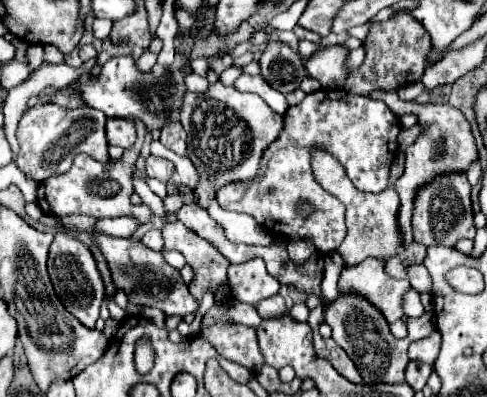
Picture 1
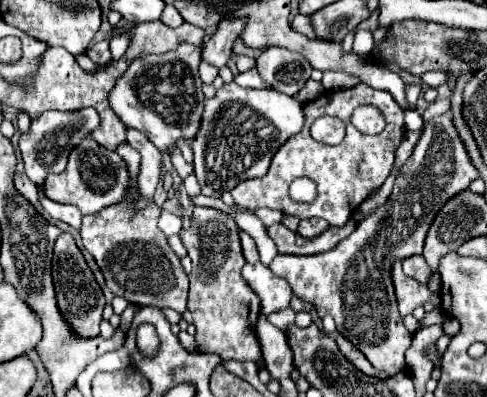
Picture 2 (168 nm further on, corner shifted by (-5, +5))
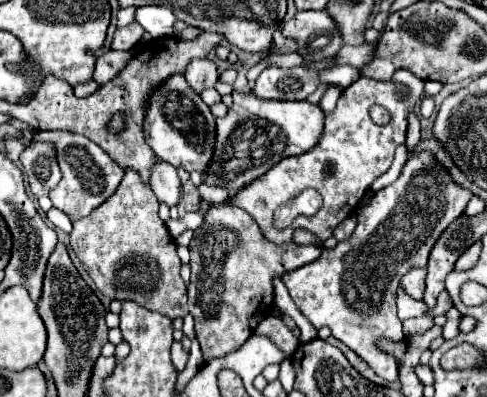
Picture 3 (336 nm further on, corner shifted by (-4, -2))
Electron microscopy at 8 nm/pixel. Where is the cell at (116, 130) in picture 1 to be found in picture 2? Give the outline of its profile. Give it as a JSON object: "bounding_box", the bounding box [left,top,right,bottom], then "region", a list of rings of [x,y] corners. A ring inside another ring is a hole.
{"bounding_box":[127,128,161,212],"region":[[[127,128],[127,142],[141,154],[141,168],[137,176],[137,184],[141,190],[137,212],[141,212],[151,204],[157,180],[161,178],[161,152],[143,132],[137,132],[135,128]]]}

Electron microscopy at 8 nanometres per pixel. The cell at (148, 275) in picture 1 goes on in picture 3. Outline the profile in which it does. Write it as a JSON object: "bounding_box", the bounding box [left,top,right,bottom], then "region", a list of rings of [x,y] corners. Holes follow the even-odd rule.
{"bounding_box":[70,171,188,317],"region":[[[126,171],[116,193],[106,203],[98,205],[88,217],[74,221],[74,229],[70,233],[70,245],[78,255],[78,259],[82,261],[86,273],[92,277],[96,287],[106,297],[118,301],[138,301],[142,303],[142,307],[166,317],[188,315],[186,285],[180,277],[180,259],[176,255],[176,243],[168,233],[164,221],[158,217],[158,199],[154,199],[150,185],[138,179],[138,173]]]}

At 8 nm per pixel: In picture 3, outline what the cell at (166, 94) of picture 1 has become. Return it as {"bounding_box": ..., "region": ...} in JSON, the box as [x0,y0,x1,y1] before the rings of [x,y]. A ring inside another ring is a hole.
{"bounding_box":[146,75,216,175],"region":[[[174,75],[162,87],[154,89],[146,117],[146,141],[162,161],[184,167],[190,173],[198,171],[204,175],[208,171],[216,143],[216,121],[210,107],[186,83],[184,75]]]}

